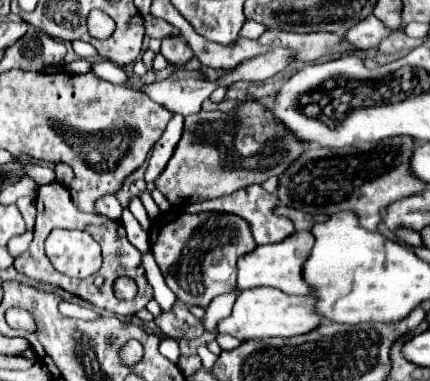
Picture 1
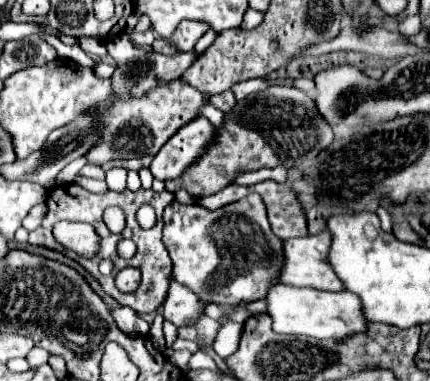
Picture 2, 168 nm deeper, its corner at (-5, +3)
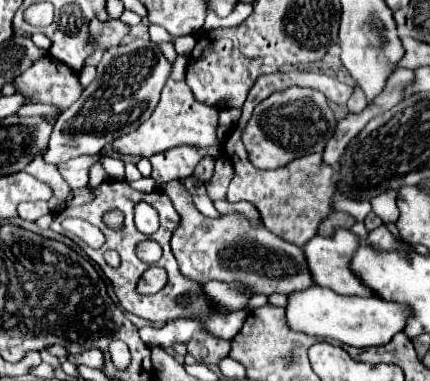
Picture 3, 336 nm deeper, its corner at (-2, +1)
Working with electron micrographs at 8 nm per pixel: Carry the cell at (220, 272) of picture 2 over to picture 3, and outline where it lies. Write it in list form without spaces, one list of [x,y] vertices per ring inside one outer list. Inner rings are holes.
[[[178,180],[164,184],[162,190],[170,196],[176,208],[190,208],[190,212],[180,212],[182,222],[172,234],[172,252],[184,276],[200,284],[206,284],[210,280],[238,280],[246,286],[252,286],[256,294],[290,294],[314,286],[304,248],[290,244],[276,234],[270,234],[270,230],[264,230],[262,224],[258,228],[252,228],[244,214],[228,214],[216,220],[206,218],[196,210],[192,196],[188,196],[190,192]]]

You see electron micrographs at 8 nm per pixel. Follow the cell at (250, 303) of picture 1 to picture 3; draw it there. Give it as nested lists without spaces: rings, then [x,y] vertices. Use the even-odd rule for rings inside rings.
[[[312,286],[304,292],[290,294],[290,302],[286,306],[286,320],[292,330],[300,330],[312,336],[324,336],[340,340],[354,348],[368,348],[368,346],[382,346],[392,340],[394,334],[402,332],[408,318],[414,316],[412,308],[390,302],[378,296],[360,298],[360,296],[340,296],[334,290]]]

